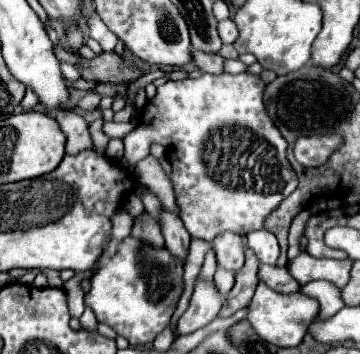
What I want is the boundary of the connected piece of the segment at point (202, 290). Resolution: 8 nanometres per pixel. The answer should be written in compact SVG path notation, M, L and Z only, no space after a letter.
M201 276L195 278L195 290L189 300L189 308L181 316L177 330L179 334L191 334L205 324L209 324L213 318L217 318L225 296L215 288L215 282L207 282Z

